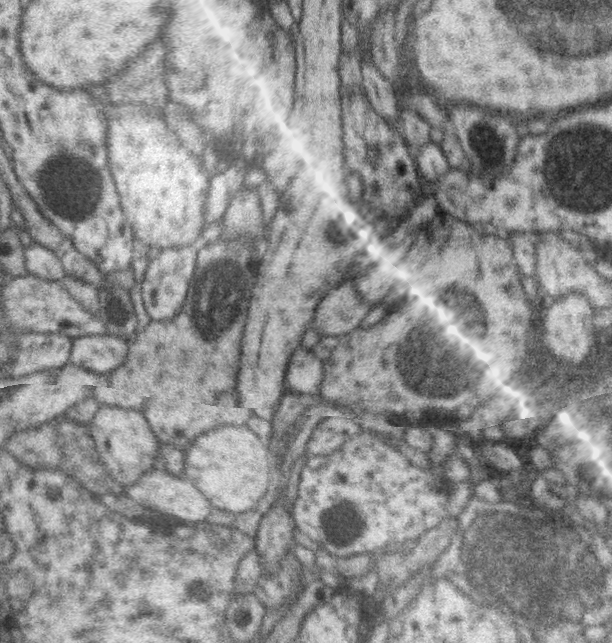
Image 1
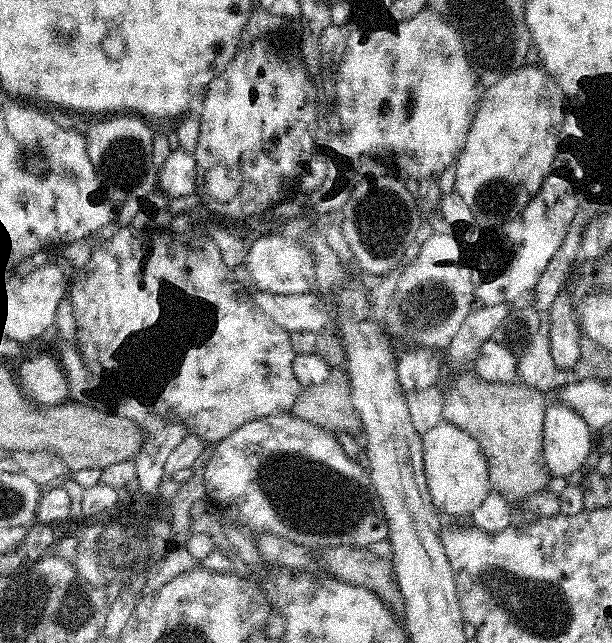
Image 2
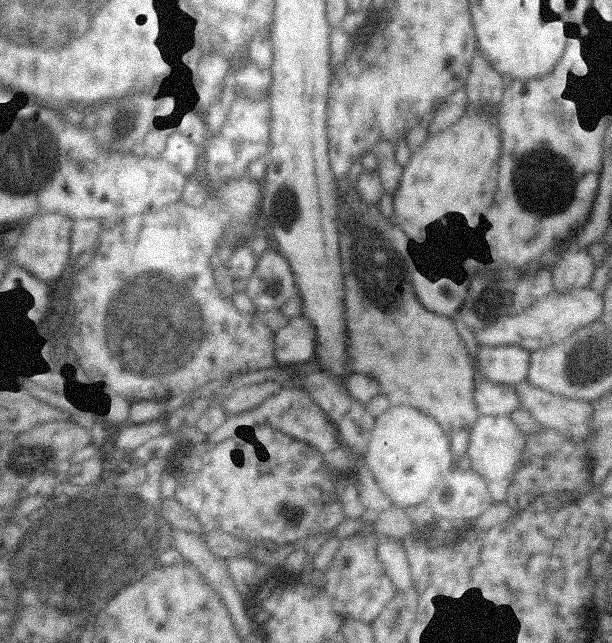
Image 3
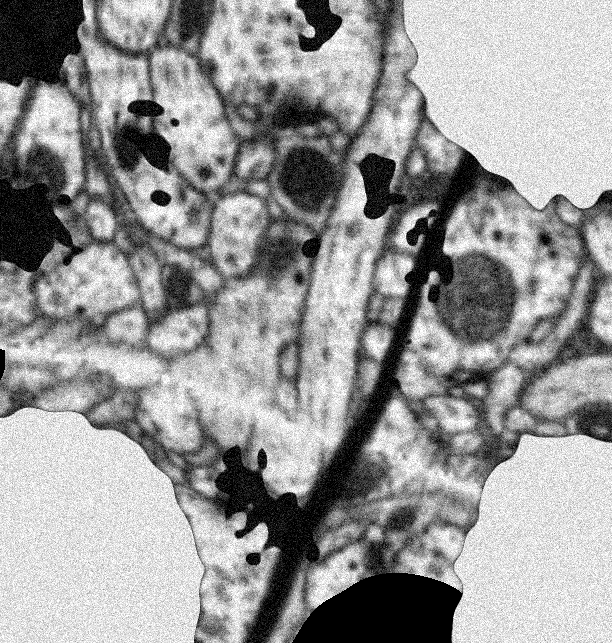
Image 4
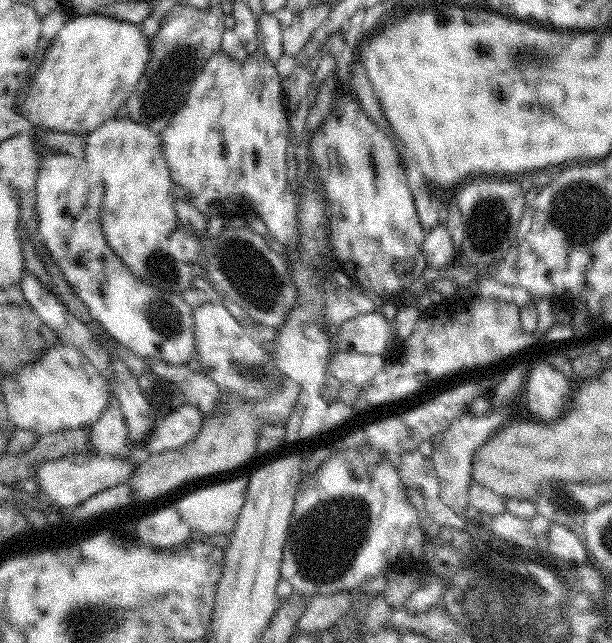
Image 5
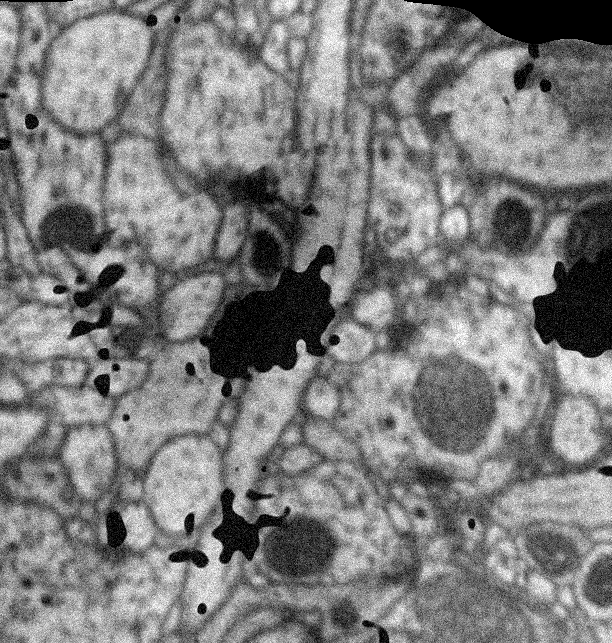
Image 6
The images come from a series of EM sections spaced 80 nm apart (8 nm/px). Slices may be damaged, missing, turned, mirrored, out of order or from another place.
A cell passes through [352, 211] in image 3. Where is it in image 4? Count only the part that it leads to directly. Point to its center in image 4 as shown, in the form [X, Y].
[244, 330]

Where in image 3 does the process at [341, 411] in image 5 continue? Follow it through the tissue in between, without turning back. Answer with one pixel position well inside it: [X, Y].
[294, 342]

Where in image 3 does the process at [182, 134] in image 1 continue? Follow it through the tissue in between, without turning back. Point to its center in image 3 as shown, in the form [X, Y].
[453, 106]

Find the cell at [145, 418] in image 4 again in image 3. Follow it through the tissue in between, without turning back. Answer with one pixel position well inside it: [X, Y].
[495, 446]

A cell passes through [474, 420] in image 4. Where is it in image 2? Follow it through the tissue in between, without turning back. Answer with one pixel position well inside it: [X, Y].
[182, 457]

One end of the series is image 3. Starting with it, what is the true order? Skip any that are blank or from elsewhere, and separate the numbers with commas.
3, 1, 6, 4, 5, 2

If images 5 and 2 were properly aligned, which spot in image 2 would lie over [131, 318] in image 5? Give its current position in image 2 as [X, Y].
[527, 250]

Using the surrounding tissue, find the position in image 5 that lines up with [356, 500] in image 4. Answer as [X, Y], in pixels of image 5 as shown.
[323, 581]

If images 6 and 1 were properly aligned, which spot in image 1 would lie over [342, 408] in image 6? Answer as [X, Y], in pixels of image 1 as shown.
[327, 388]

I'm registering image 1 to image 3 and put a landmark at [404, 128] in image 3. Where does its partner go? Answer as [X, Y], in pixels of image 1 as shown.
[226, 133]

